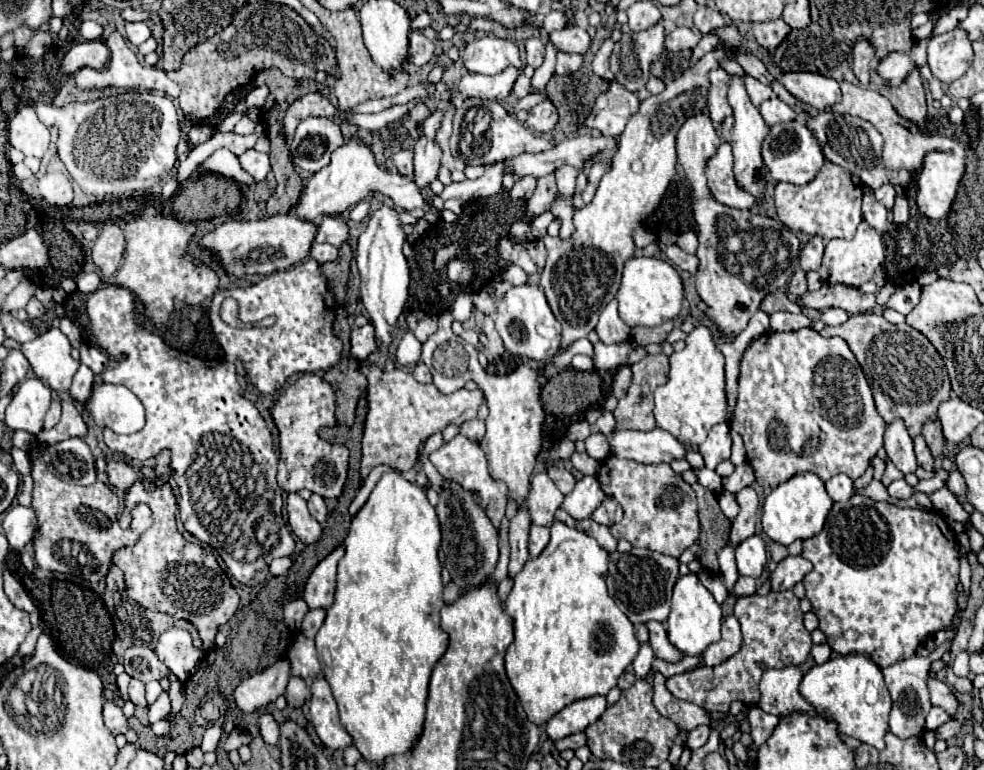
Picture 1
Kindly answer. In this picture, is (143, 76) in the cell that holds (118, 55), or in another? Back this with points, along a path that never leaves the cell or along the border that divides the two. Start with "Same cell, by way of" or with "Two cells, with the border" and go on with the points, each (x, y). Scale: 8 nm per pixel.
Same cell, by way of (127, 70)

